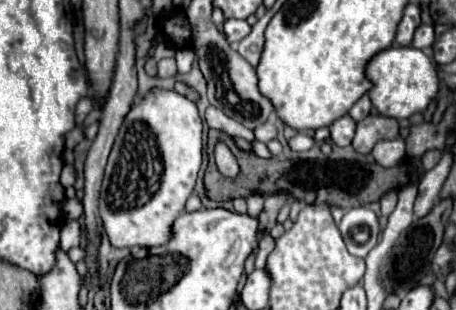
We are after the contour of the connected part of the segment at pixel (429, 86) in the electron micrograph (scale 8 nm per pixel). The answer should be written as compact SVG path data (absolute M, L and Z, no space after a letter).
M390 47L374 55L366 67L368 79L374 87L368 91L374 109L384 117L408 119L416 113L424 113L428 103L438 95L438 71L426 51L416 47Z

